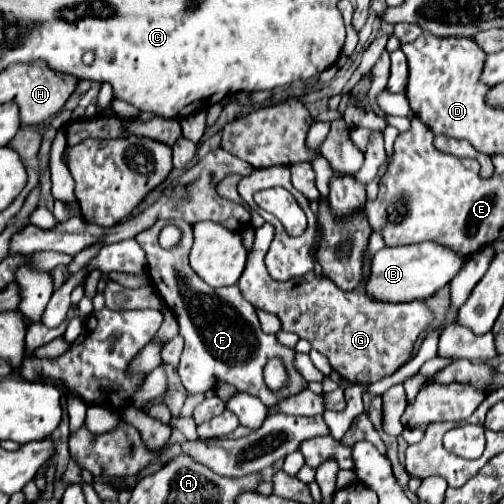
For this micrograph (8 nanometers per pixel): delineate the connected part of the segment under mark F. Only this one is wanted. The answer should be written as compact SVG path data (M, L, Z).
M158 220L152 228L146 232L140 232L136 236L136 242L142 246L142 250L148 256L148 272L150 278L154 280L154 288L162 296L162 300L168 304L168 308L176 314L178 324L180 324L180 334L184 336L184 352L182 352L182 366L178 366L180 380L184 388L190 394L204 394L212 390L216 384L234 384L238 392L252 394L260 398L266 408L276 406L282 398L282 392L268 392L264 378L262 378L262 368L264 364L274 358L282 356L286 362L286 370L290 372L290 386L292 396L304 392L308 388L308 382L300 376L296 368L290 370L290 364L294 364L294 348L282 346L276 336L270 336L262 332L258 316L254 306L242 296L240 288L236 286L226 286L226 288L212 288L202 282L202 278L192 272L188 264L188 254L192 248L192 226L182 222L182 244L174 248L174 252L164 252L164 248L158 244L158 232L168 224L170 220Z

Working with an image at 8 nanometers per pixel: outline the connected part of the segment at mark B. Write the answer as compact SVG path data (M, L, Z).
M420 242L410 246L386 246L372 256L370 280L366 284L366 294L374 300L424 300L430 298L434 292L450 284L450 280L460 272L466 258L454 252L444 244L434 242Z

